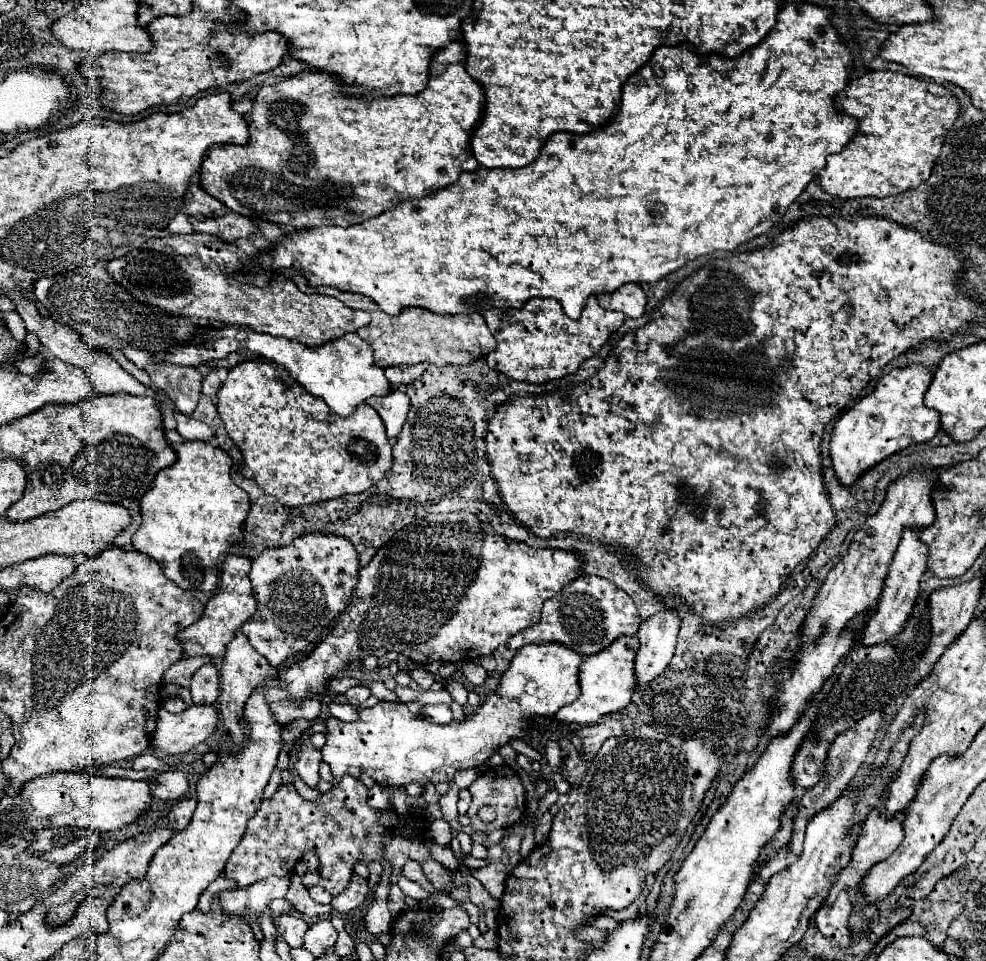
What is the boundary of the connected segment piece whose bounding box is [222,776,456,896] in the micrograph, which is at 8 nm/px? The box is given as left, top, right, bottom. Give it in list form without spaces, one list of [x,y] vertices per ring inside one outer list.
[[[344,776],[342,782],[332,786],[318,802],[300,798],[294,784],[280,784],[276,794],[262,802],[256,816],[248,822],[246,834],[238,848],[232,852],[222,878],[234,880],[238,888],[250,886],[266,876],[292,876],[296,864],[304,854],[312,852],[320,860],[320,886],[338,896],[354,874],[358,862],[386,862],[394,874],[400,874],[408,860],[416,860],[432,886],[448,894],[454,888],[456,872],[432,858],[430,848],[424,842],[422,830],[428,826],[424,810],[398,814],[392,808],[374,810],[368,806],[368,788],[352,778]]]

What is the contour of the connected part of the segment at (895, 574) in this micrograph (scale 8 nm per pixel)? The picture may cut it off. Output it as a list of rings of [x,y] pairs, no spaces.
[[[908,528],[902,534],[902,540],[898,544],[898,550],[894,554],[894,560],[890,564],[890,576],[886,576],[882,594],[880,594],[880,602],[876,612],[870,616],[866,628],[864,628],[864,636],[862,636],[862,644],[866,646],[876,646],[876,644],[884,644],[888,640],[892,640],[902,628],[906,618],[910,616],[916,598],[918,598],[918,590],[920,590],[920,578],[926,572],[926,562],[928,562],[928,550],[926,544],[920,542],[920,530],[916,528]]]

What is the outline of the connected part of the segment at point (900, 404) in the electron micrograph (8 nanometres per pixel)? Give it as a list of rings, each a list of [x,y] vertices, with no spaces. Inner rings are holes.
[[[922,364],[894,368],[890,374],[880,378],[868,396],[860,398],[840,416],[830,440],[830,454],[834,464],[832,468],[844,486],[850,486],[860,474],[890,454],[912,444],[928,442],[936,436],[940,430],[940,412],[924,404],[924,394],[932,384],[932,378],[932,370],[922,368]]]

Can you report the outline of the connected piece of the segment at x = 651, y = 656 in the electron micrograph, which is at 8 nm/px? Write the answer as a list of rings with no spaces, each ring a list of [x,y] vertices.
[[[670,608],[646,618],[640,624],[640,630],[636,634],[636,638],[640,640],[640,648],[636,654],[638,686],[654,680],[668,668],[674,656],[680,624],[682,622],[678,612]]]

